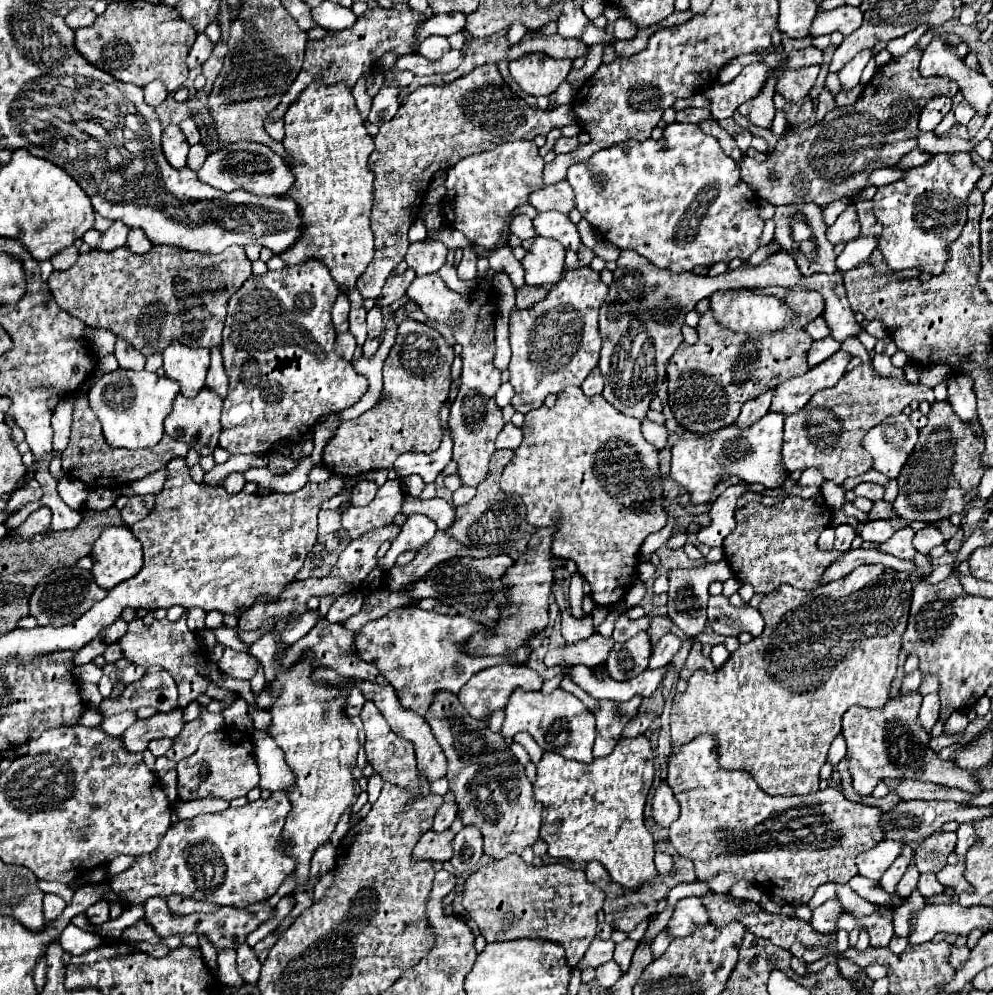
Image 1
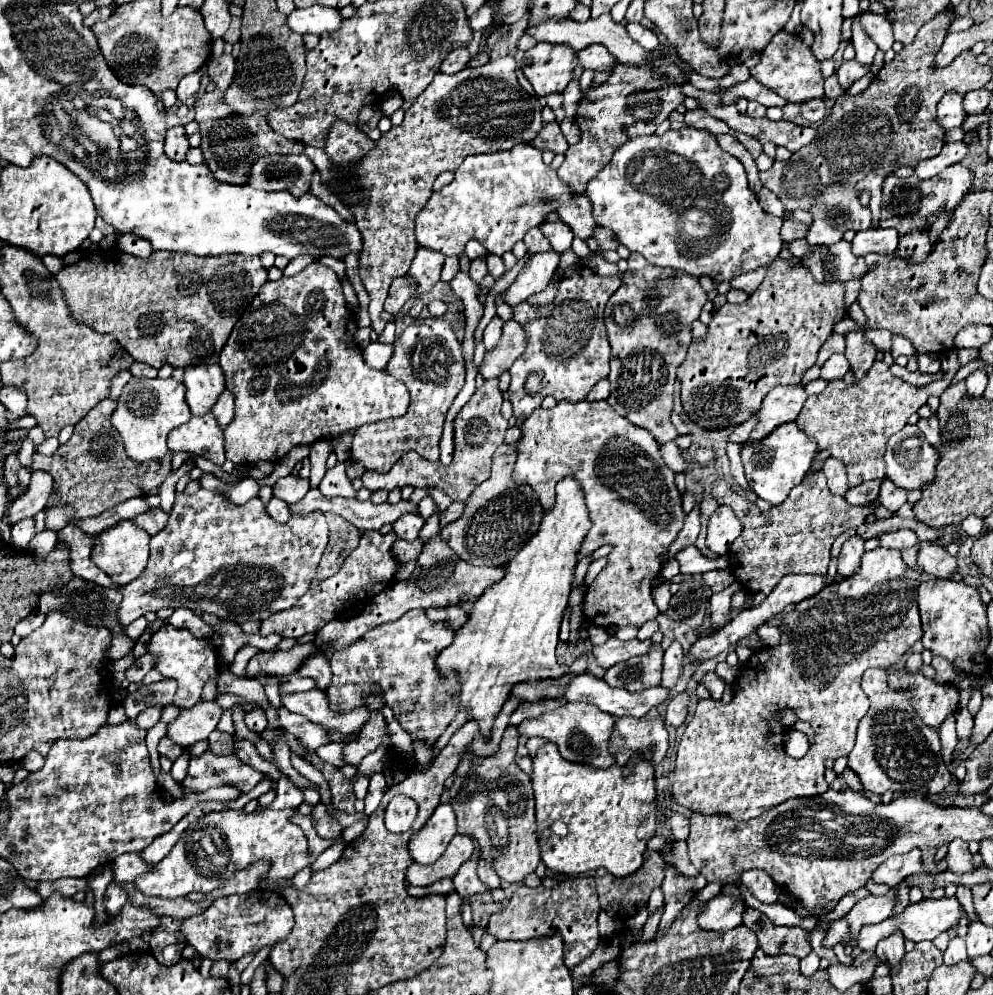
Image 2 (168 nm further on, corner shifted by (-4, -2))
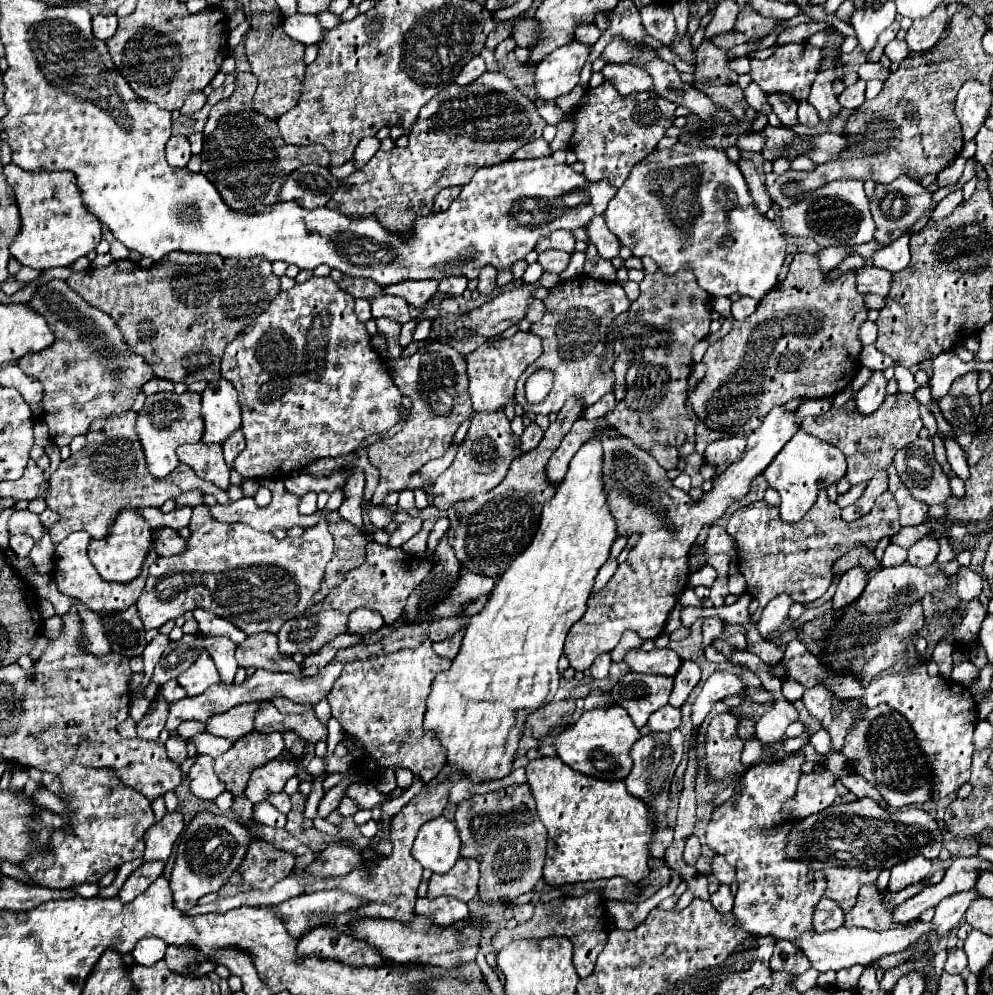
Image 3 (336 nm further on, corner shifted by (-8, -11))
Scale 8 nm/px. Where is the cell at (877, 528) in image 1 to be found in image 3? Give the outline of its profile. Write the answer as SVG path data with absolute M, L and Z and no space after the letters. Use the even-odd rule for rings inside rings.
M923 537L909 549L907 561L915 567L927 567L935 563L937 555L939 555L939 541L935 537Z

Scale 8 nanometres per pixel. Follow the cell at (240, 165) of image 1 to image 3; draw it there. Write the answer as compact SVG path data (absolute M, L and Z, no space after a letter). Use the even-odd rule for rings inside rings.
M305 165L289 175L279 195L283 201L297 201L305 209L317 209L327 205L337 187L339 179L327 167Z

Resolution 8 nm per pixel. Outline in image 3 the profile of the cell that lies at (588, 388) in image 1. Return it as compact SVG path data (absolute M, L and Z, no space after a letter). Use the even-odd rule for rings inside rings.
M609 391L609 393L605 393L595 405L587 407L587 409L583 411L583 417L585 417L585 419L599 419L599 417L603 417L607 411L611 411L613 407L615 407L615 395L613 395L613 391Z

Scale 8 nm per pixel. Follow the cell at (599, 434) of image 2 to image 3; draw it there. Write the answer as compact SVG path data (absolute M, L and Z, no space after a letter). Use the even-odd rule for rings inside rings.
M773 407L763 425L747 437L745 453L721 475L717 475L713 489L703 493L701 499L691 499L687 493L673 487L673 483L667 481L663 467L659 467L659 463L655 463L647 451L639 451L639 447L635 447L629 439L607 437L605 431L595 431L597 423L607 423L607 419L601 417L597 421L587 421L581 417L575 421L547 465L549 479L553 483L561 483L569 461L581 449L581 445L591 437L599 437L605 449L603 479L611 503L611 513L619 523L619 533L641 533L639 545L631 549L627 561L619 565L607 587L591 595L587 613L571 627L567 635L563 653L575 671L589 669L597 655L613 651L625 631L639 633L643 641L655 639L663 633L669 613L689 583L689 551L697 541L699 531L705 525L713 525L717 519L721 519L731 505L749 493L751 481L763 473L763 467L767 467L783 449L783 445L795 435L797 427L793 417L793 413L787 413L781 407Z

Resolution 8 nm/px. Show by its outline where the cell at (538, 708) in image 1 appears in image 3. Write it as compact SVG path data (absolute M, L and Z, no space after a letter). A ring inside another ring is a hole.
M603 707L603 709L591 709L581 715L577 723L573 723L567 731L563 731L557 737L557 755L567 763L571 769L591 775L595 779L605 779L605 781L623 781L631 773L633 759L629 755L631 745L639 739L639 729L633 725L629 713L619 707Z

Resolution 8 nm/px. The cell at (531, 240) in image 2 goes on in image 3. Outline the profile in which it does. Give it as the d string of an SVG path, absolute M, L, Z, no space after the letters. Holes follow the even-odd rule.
M545 251L539 255L539 263L543 265L545 271L553 271L553 273L563 273L569 265L571 253L567 251Z

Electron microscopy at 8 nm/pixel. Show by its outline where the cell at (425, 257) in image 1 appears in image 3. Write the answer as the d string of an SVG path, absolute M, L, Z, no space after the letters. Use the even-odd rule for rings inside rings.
M425 279L425 281L403 281L397 285L383 287L385 295L399 295L413 307L425 307L427 301L437 293L439 281Z

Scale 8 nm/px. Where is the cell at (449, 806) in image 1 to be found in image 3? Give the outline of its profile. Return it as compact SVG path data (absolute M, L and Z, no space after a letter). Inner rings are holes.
M437 817L419 829L411 855L425 869L447 873L459 859L459 845L461 841L455 823L445 817Z

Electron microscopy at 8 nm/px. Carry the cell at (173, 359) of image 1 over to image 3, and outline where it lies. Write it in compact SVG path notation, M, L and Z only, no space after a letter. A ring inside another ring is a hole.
M225 379L209 383L201 393L201 413L205 421L203 443L223 445L241 427L241 405L237 391Z

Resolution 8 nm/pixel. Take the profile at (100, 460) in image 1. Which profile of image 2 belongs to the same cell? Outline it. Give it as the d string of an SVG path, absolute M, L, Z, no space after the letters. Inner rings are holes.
M105 398L75 424L71 440L59 446L59 450L53 456L41 456L41 454L33 456L31 470L49 472L55 480L53 488L59 492L59 500L55 502L53 508L47 510L49 530L59 532L63 526L67 526L71 518L97 516L133 496L145 496L167 478L171 470L173 452L169 450L163 456L163 460L135 462L127 458L123 442L119 442L119 434L115 434L115 428L109 424L111 410L115 410L115 400Z

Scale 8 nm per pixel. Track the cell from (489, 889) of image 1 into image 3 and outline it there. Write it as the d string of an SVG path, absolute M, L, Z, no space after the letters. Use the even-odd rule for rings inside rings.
M587 893L581 897L561 897L557 901L551 901L551 903L537 903L533 919L529 923L525 923L525 927L519 925L515 931L499 929L497 935L493 937L493 947L499 951L505 945L519 941L523 937L527 937L527 941L539 941L539 939L545 939L551 935L567 937L575 947L573 963L575 963L577 973L581 977L589 977L595 971L597 957L607 943L607 933L609 933L609 917L607 917L603 899L597 893Z

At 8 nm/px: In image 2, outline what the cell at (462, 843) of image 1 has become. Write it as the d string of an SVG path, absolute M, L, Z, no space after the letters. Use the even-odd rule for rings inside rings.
M477 854L477 876L481 878L483 884L487 884L489 888L499 888L499 876L493 872L493 866L487 866L487 862L483 860L481 854Z

